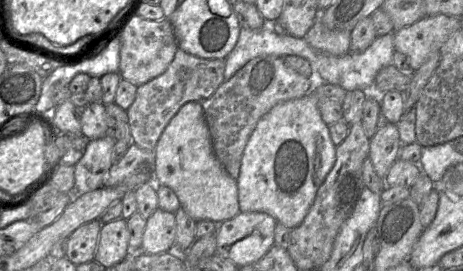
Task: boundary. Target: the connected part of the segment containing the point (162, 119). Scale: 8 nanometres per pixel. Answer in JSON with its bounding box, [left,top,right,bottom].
[128,49,225,151]

